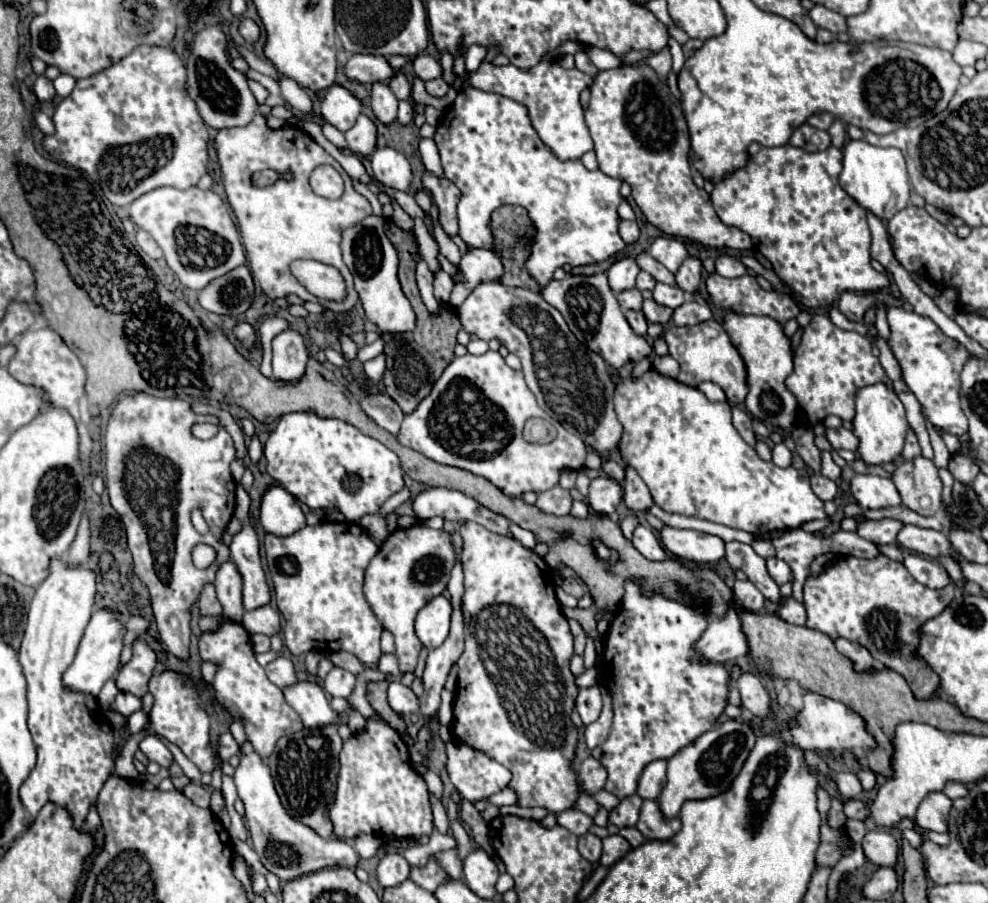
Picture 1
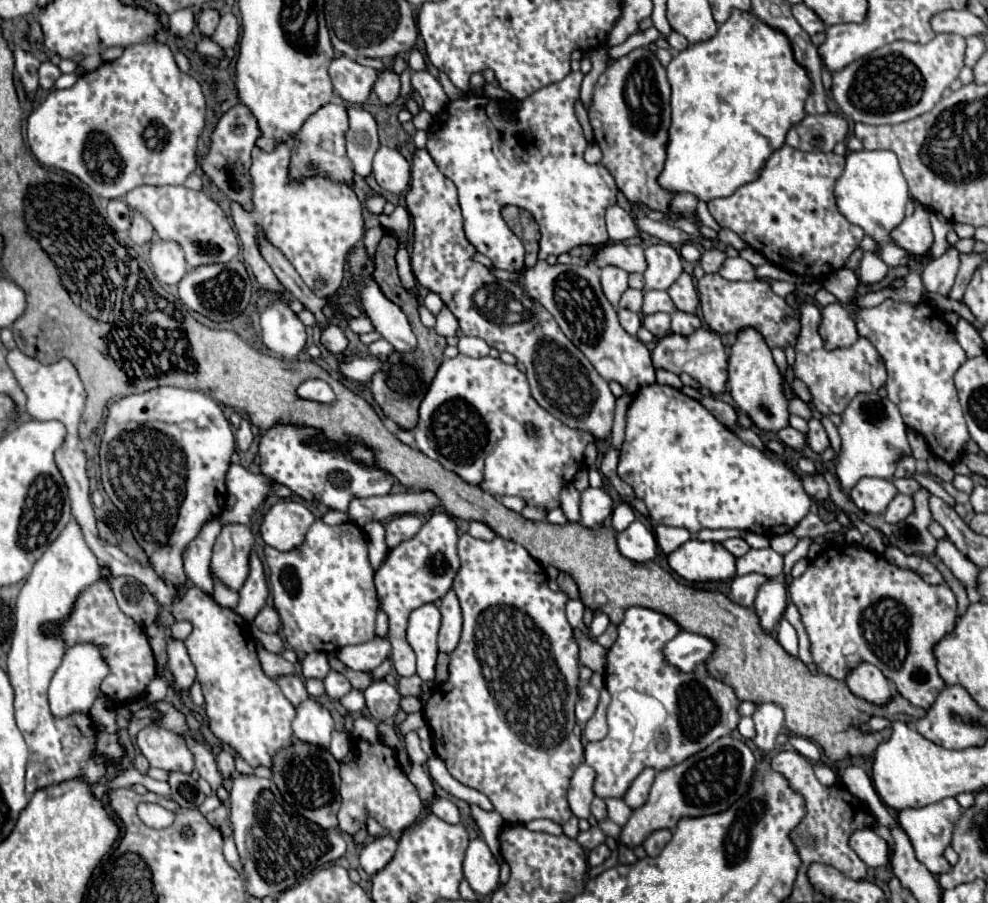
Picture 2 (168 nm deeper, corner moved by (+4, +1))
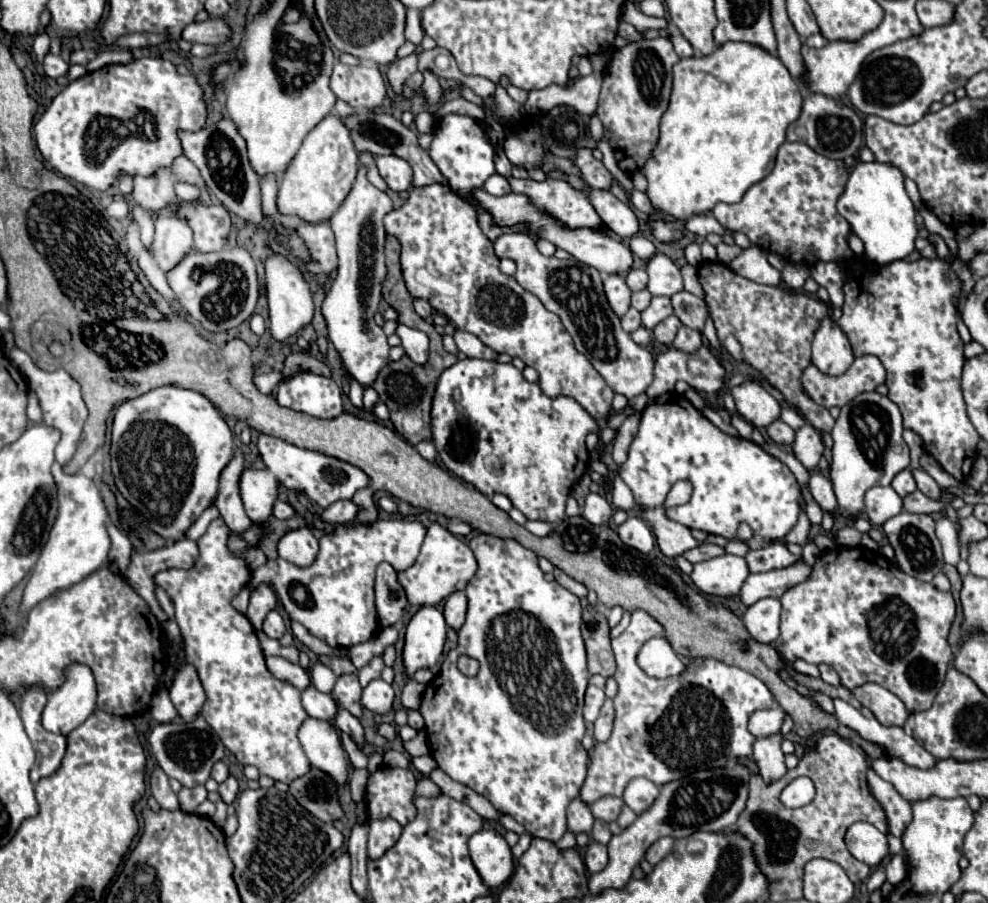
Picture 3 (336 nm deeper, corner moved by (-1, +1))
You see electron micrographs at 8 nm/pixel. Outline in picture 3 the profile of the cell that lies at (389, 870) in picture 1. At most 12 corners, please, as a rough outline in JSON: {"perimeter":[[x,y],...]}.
{"perimeter":[[393,819],[369,821],[369,859],[383,857],[403,827]]}

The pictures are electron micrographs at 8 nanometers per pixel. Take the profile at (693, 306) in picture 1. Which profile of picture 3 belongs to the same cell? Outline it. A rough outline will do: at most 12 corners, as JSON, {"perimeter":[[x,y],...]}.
{"perimeter":[[681,325],[673,347],[691,353],[703,343],[697,329]]}

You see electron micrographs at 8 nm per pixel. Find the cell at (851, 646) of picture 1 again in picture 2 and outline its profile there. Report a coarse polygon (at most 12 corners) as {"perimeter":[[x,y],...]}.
{"perimeter":[[868,663],[848,675],[856,697],[878,707],[890,703],[888,679]]}

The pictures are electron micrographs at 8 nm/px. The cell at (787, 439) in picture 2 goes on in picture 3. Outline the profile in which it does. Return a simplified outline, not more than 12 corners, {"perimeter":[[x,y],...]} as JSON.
{"perimeter":[[775,421],[767,433],[779,445],[791,445],[795,431]]}

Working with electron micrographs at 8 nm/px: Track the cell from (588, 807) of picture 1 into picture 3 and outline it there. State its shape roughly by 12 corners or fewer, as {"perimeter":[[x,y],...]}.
{"perimeter":[[601,797],[591,805],[595,819],[617,819],[623,799]]}

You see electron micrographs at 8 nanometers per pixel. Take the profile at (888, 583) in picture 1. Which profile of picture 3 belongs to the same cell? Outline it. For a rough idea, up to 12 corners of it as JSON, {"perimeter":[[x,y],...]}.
{"perimeter":[[835,547],[781,597],[785,661],[909,713],[953,657],[951,591]]}

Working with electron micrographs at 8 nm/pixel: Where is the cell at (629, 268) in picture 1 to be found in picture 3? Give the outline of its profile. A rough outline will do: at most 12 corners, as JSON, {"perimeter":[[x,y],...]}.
{"perimeter":[[607,275],[605,295],[613,311],[623,317],[629,309],[631,289],[625,277]]}

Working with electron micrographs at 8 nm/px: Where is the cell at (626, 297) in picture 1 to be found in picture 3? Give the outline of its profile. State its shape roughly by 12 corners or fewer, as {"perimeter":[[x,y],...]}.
{"perimeter":[[647,289],[635,291],[631,305],[643,311],[649,305],[651,295]]}

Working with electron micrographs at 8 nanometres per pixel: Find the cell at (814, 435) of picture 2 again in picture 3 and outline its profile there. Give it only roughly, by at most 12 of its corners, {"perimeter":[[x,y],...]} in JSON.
{"perimeter":[[805,423],[795,457],[813,471],[825,451],[821,433]]}

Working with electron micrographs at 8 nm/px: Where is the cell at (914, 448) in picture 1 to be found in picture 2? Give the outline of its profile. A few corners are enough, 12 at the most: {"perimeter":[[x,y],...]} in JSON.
{"perimeter":[[902,457],[894,477],[912,477],[914,457]]}

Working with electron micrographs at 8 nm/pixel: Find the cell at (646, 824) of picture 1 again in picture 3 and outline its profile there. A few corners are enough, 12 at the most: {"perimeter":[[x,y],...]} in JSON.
{"perimeter":[[673,837],[655,841],[645,859],[657,865],[673,847]]}

